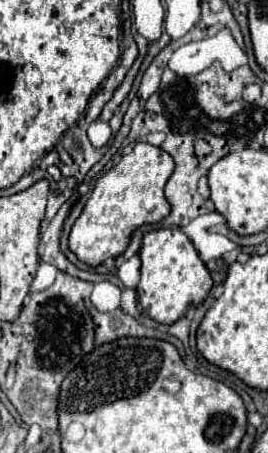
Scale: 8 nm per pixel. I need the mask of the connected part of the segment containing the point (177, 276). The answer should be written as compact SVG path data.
M160 228L150 230L142 236L140 246L140 282L138 282L138 302L144 312L160 324L174 324L188 308L198 306L212 288L212 278L200 260L194 244L180 228Z

